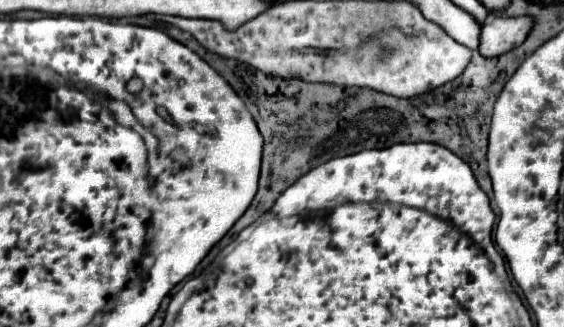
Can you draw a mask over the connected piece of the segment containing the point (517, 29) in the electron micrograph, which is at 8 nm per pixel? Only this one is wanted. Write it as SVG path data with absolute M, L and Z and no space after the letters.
M494 16L486 20L482 26L482 42L478 52L484 58L496 58L512 48L520 46L530 30L530 18L510 18L510 16Z

